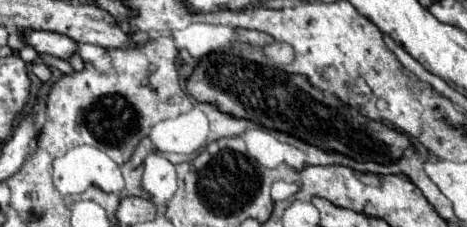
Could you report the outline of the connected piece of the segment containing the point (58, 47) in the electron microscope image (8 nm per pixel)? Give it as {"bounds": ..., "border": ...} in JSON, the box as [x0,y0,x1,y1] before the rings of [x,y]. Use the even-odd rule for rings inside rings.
{"bounds":[24,31,78,61],"border":[[[24,31],[24,43],[32,45],[40,55],[54,55],[64,61],[70,61],[74,53],[78,53],[78,43],[68,35],[52,33],[52,31]]]}

